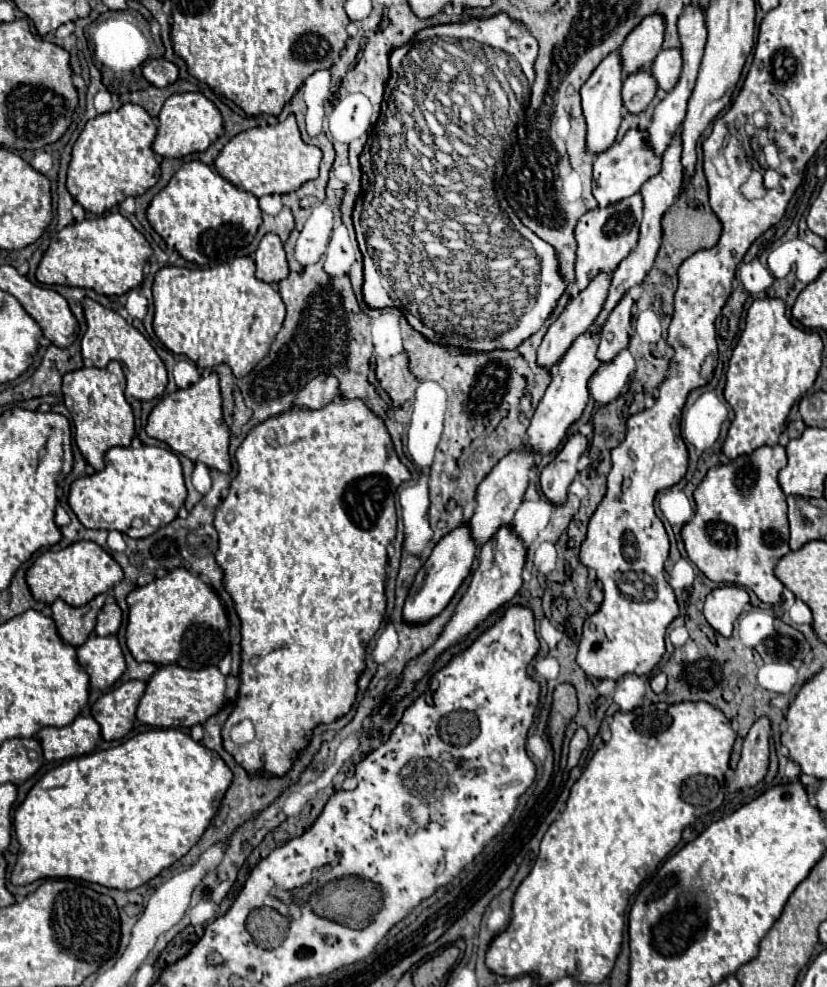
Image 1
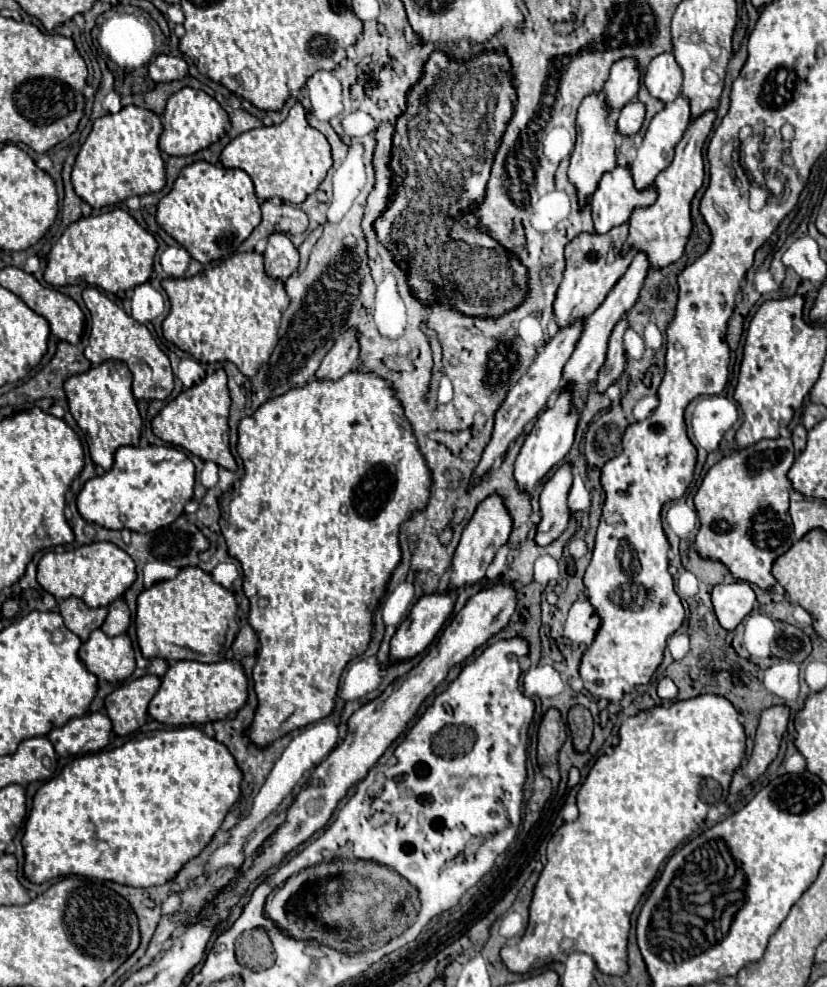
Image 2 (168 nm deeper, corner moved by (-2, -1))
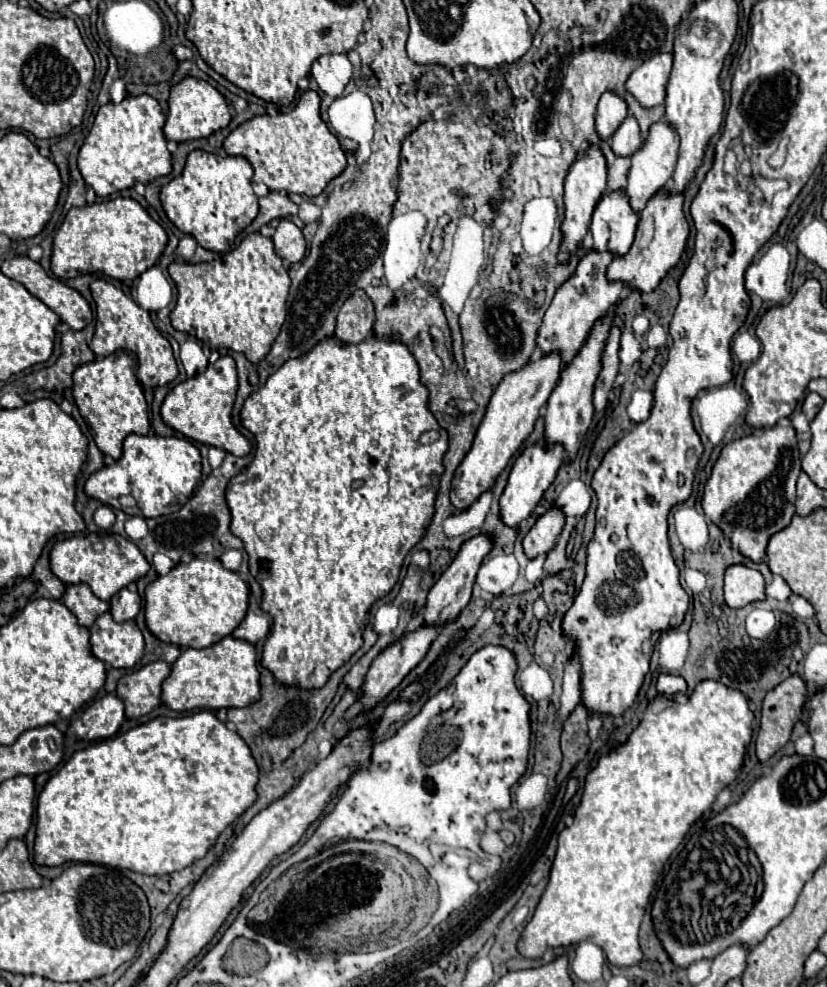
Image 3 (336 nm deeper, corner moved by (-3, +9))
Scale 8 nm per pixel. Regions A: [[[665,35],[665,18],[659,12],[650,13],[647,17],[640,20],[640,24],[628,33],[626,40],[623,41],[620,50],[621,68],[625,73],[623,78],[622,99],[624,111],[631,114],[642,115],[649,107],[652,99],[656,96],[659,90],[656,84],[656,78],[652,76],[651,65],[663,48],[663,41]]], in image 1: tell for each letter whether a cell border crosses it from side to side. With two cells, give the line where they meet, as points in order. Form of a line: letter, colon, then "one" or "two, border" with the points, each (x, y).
A: two, border (650, 66), (641, 67), (637, 71), (626, 75)

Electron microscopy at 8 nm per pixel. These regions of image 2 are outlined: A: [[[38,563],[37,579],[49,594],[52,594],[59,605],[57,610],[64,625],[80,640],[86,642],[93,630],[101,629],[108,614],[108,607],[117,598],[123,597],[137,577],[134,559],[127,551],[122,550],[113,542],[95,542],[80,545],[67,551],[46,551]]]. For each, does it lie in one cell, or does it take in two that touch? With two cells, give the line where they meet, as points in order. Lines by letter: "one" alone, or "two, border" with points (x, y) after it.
A: two, border (59, 601), (65, 597), (75, 596), (79, 597), (90, 607), (98, 608)

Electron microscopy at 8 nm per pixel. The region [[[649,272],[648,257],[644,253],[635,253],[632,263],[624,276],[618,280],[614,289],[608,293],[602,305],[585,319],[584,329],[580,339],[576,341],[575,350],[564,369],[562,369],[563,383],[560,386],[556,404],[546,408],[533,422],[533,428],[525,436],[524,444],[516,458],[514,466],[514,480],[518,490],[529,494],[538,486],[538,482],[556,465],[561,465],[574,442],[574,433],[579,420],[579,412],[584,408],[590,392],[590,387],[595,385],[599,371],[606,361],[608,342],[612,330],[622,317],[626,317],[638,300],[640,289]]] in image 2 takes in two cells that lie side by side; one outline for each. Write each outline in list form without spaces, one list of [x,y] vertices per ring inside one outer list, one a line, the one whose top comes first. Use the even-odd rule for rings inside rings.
[[[635,253],[627,272],[618,280],[614,289],[608,293],[606,300],[602,302],[602,305],[588,319],[584,320],[582,335],[576,341],[575,350],[572,351],[572,355],[570,355],[568,362],[564,365],[564,369],[562,369],[563,383],[559,388],[560,391],[570,393],[570,402],[572,402],[577,411],[580,412],[584,408],[590,387],[595,385],[598,373],[606,361],[608,342],[612,330],[622,320],[622,317],[627,316],[629,310],[636,304],[640,289],[644,284],[644,279],[646,279],[648,272],[648,257],[644,253]]]
[[[560,391],[556,404],[552,408],[546,408],[533,422],[533,428],[525,436],[524,444],[516,458],[514,466],[514,480],[518,490],[529,494],[538,486],[538,482],[550,472],[556,465],[561,465],[574,442],[574,433],[579,420],[579,411],[570,402],[570,393]]]

